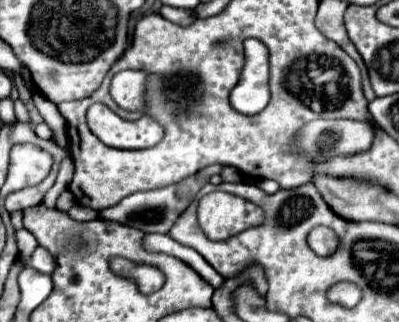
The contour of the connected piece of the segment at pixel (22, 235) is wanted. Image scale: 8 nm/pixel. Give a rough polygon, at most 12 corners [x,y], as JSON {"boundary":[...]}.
{"boundary":[[26,229],[16,233],[20,259],[28,257],[38,245]]}

